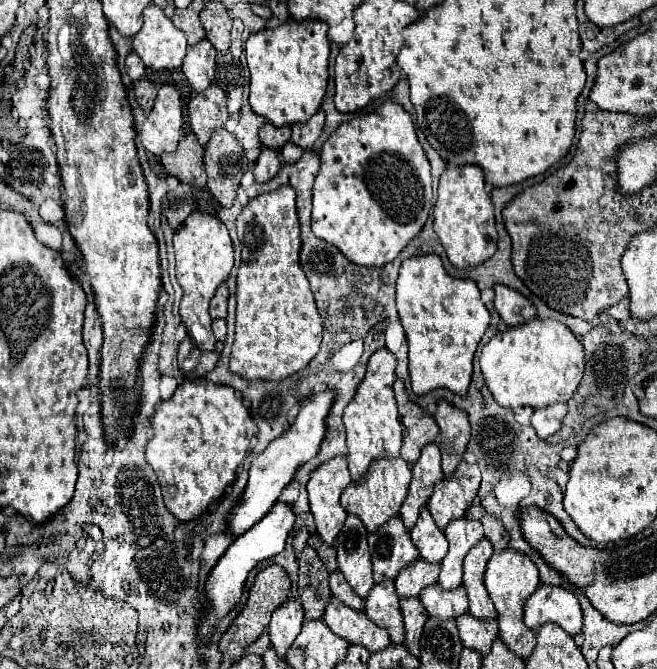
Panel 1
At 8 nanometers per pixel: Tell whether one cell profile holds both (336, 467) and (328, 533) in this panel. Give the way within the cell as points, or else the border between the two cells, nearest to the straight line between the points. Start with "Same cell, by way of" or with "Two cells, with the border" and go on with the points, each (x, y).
Same cell, by way of (314, 481), (324, 530)

